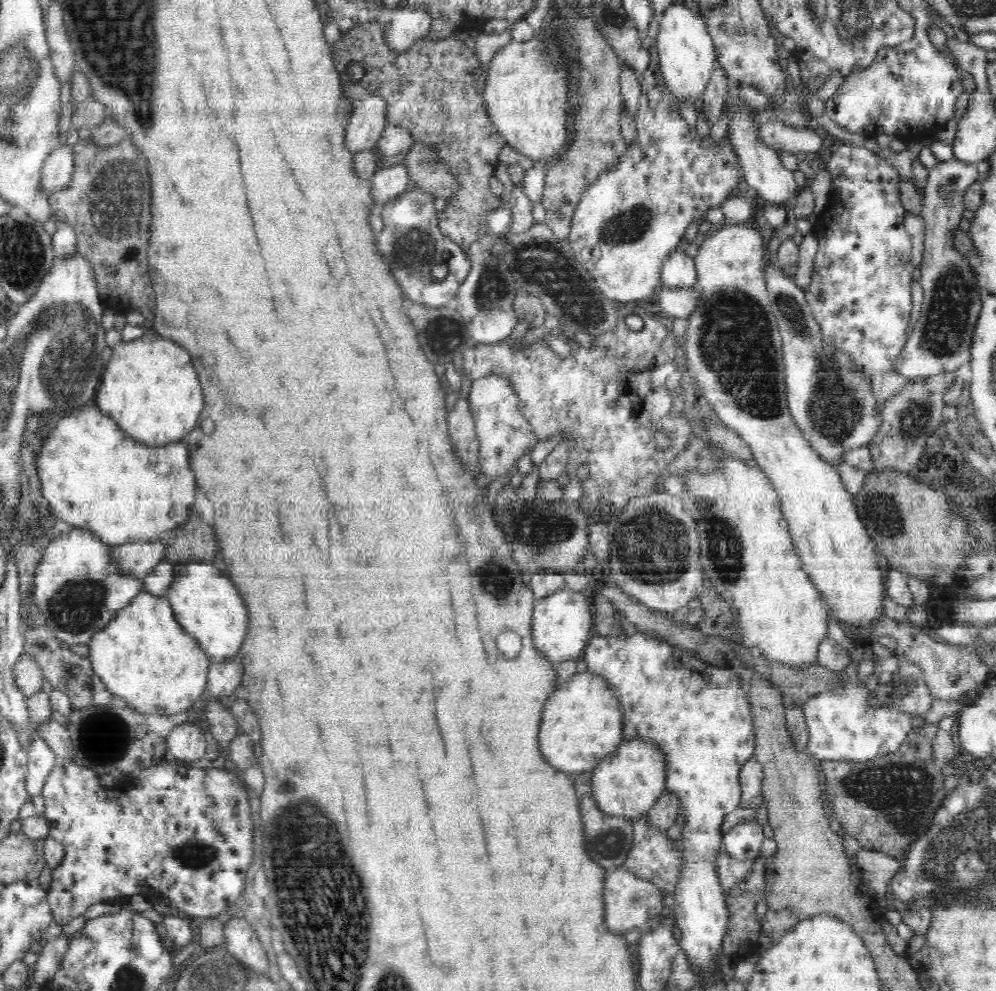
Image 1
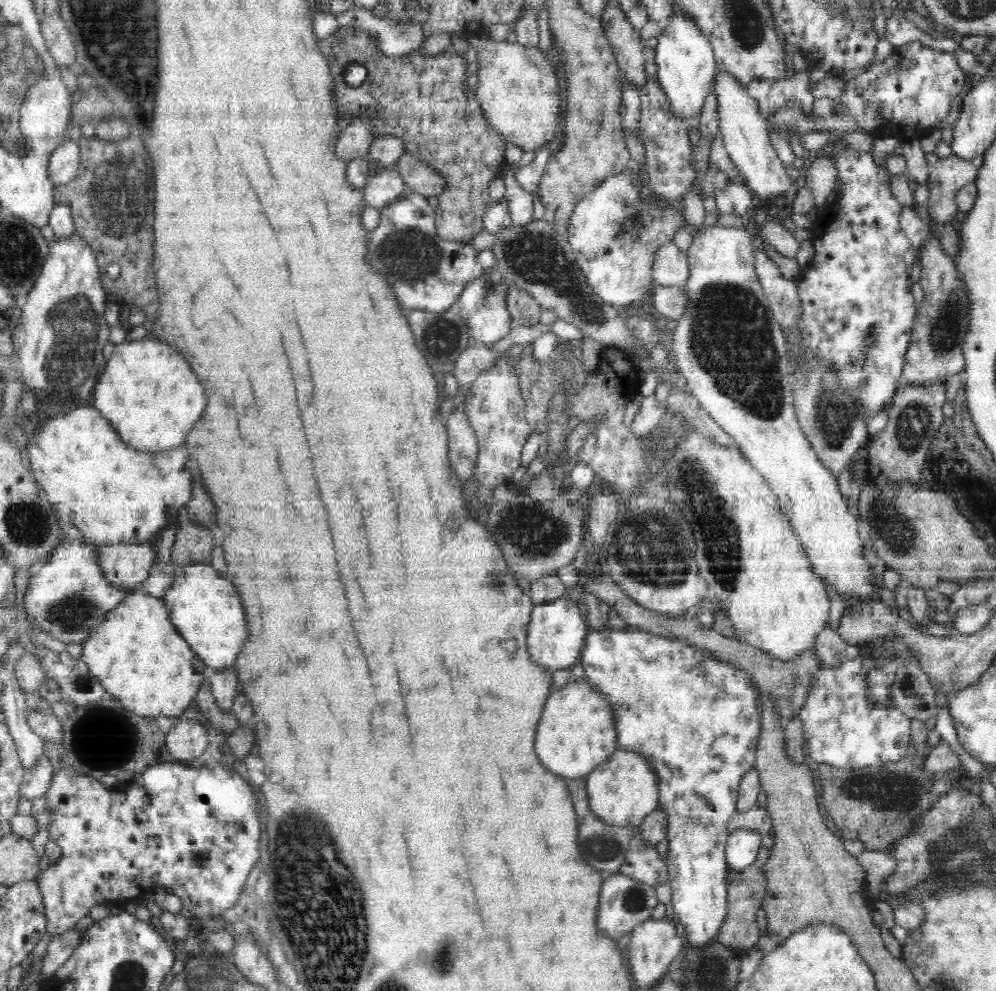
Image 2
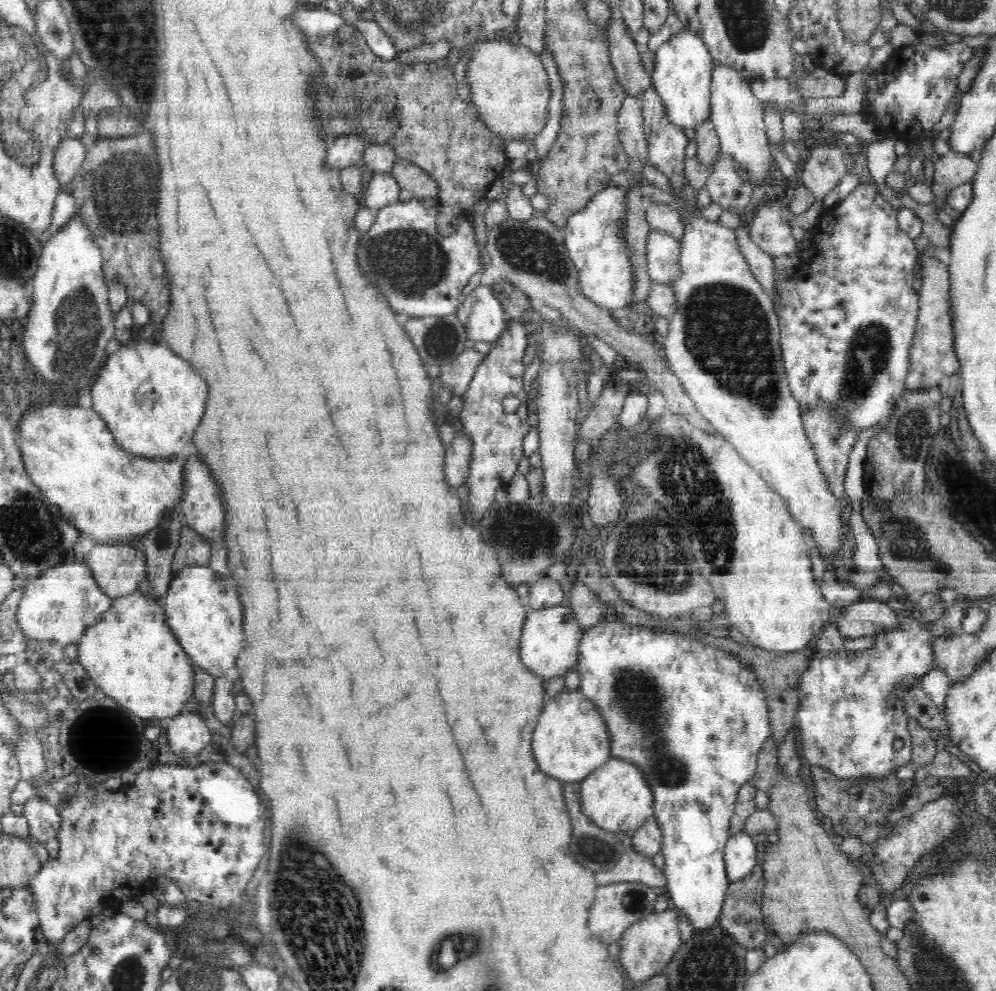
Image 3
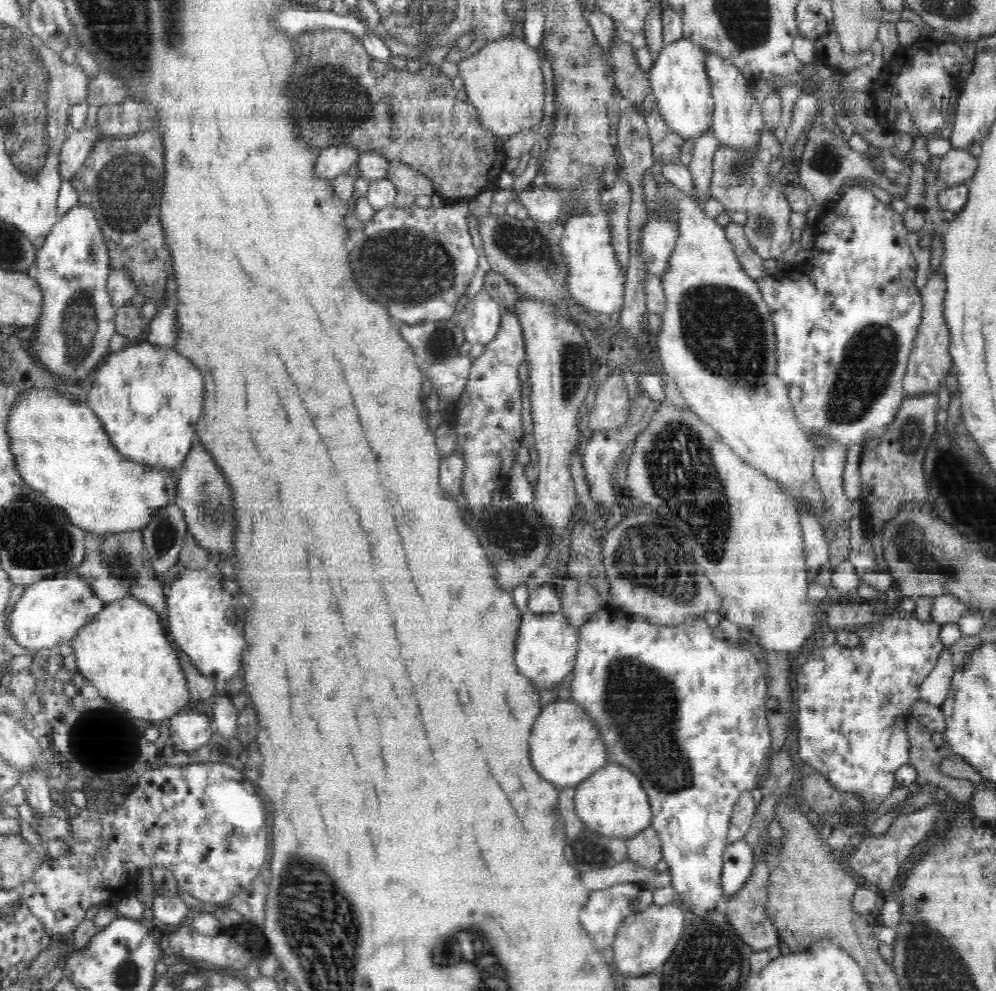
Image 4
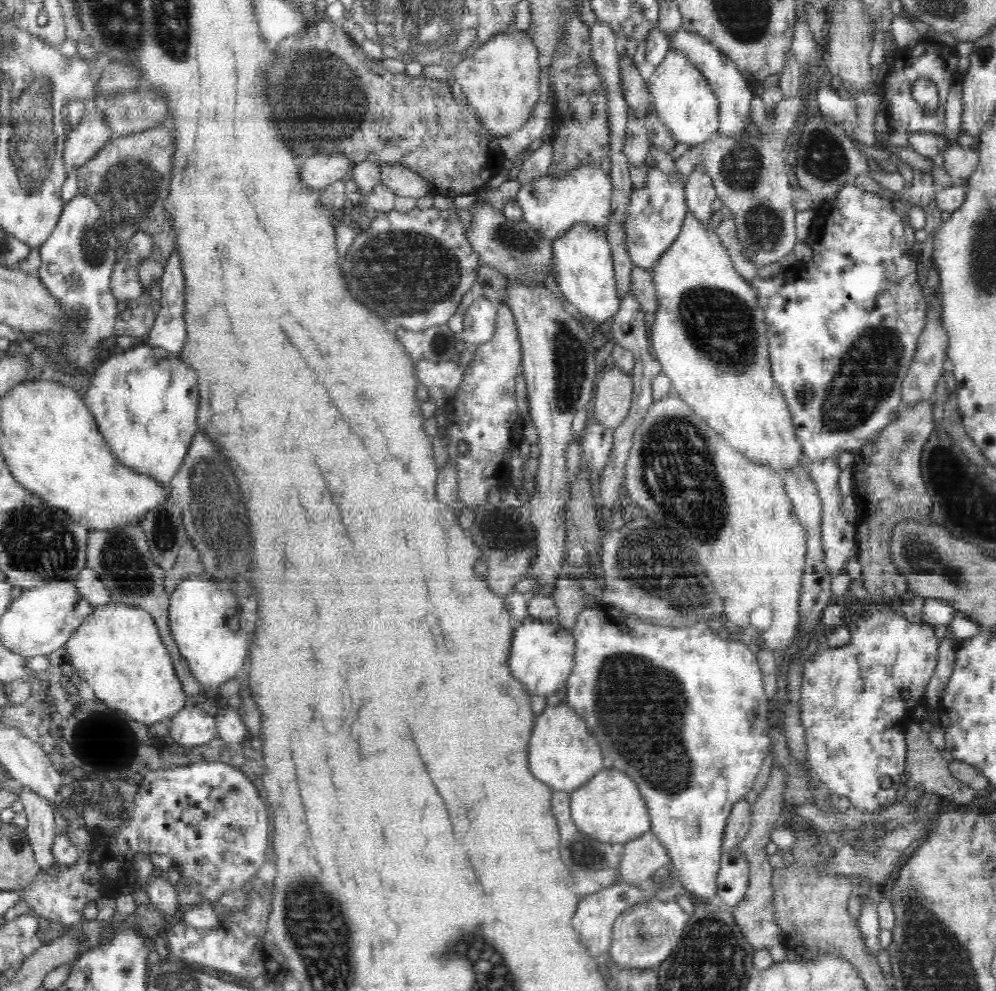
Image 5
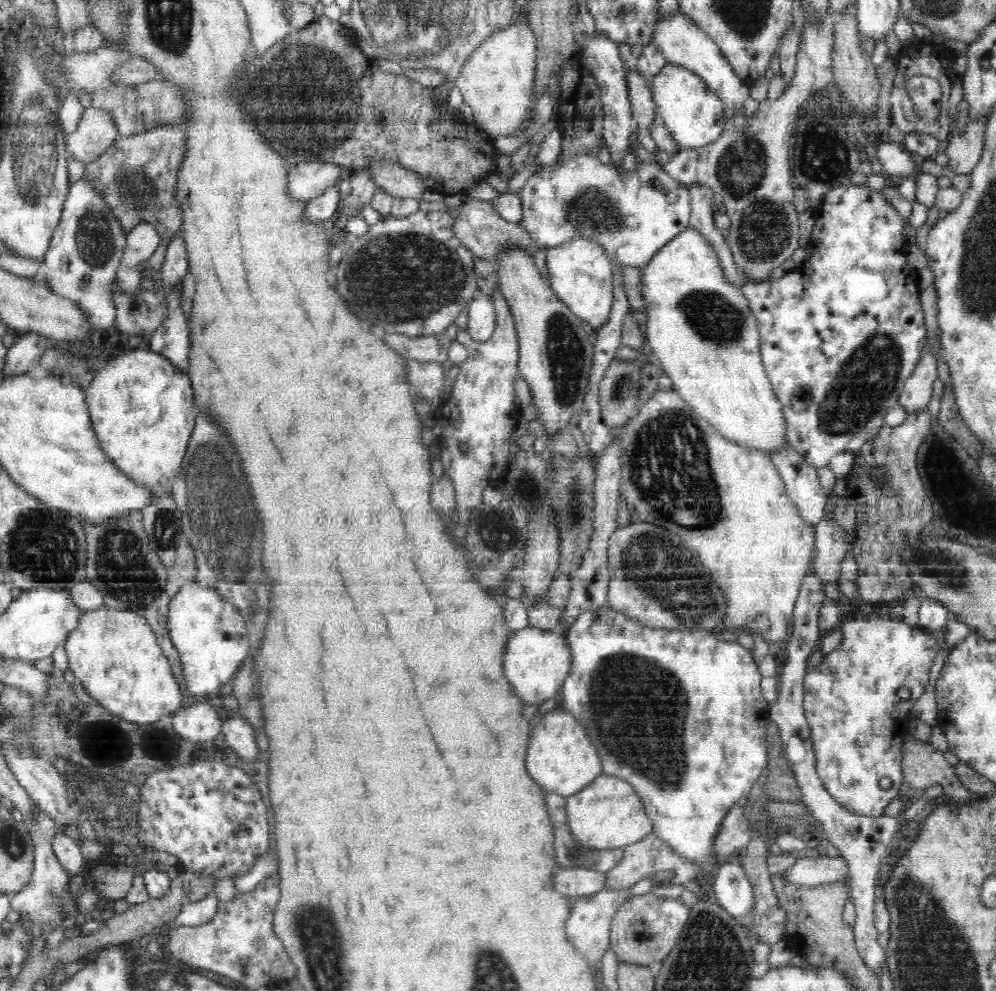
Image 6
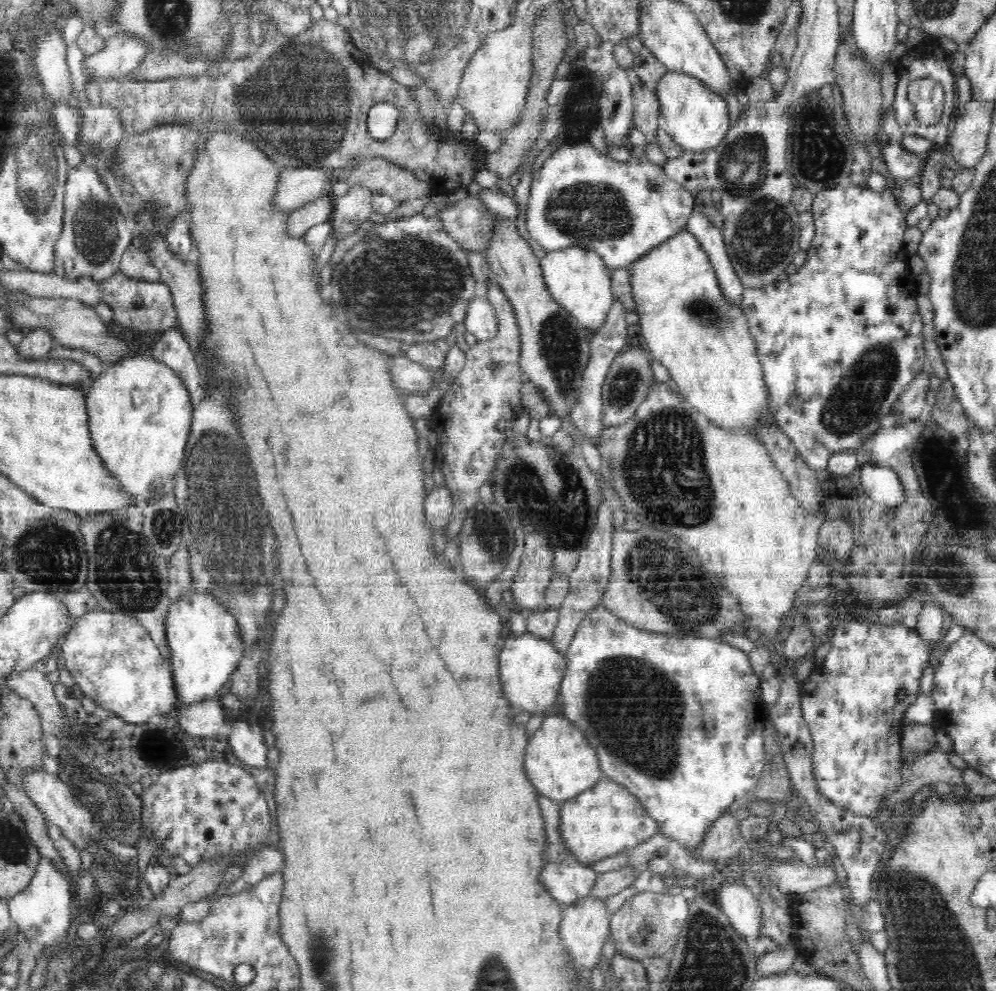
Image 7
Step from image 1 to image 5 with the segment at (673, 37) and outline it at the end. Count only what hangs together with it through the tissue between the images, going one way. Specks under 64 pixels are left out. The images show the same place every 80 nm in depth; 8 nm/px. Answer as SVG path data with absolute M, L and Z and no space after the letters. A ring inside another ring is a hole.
M669 49L662 64L648 78L647 87L654 110L664 126L678 143L694 146L715 137L719 100L707 83L707 78L692 63L690 57L684 54L686 51Z

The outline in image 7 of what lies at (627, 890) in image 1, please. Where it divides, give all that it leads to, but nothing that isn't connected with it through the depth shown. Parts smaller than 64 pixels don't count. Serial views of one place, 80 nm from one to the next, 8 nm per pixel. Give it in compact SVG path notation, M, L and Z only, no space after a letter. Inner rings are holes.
M589 894L576 901L573 906L564 907L562 922L559 924L559 932L567 951L570 952L572 959L586 970L593 969L602 958L602 946L610 934L611 915L607 912L606 899L607 897L596 897Z

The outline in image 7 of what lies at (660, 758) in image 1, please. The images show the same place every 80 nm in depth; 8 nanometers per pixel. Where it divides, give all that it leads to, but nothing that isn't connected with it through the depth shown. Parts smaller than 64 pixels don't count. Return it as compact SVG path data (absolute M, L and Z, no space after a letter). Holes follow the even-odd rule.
M602 778L591 789L562 804L561 827L564 843L576 856L576 862L587 867L592 861L614 856L648 840L657 833L657 823L650 818L639 797L634 796L618 781L607 778Z

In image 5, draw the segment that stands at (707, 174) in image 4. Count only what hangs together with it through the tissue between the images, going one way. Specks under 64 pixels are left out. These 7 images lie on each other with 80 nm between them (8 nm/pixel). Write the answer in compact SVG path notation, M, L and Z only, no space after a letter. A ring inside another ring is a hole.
M695 169L685 184L687 205L696 218L710 222L713 216L712 202L716 200L712 179L702 169Z

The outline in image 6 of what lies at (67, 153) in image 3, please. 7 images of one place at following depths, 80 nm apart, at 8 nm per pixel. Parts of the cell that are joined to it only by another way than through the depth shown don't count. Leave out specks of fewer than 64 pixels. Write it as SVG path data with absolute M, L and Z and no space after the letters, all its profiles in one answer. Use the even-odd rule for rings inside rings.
M91 106L84 109L76 130L66 136L65 141L70 160L80 161L86 166L111 148L119 137L109 111Z

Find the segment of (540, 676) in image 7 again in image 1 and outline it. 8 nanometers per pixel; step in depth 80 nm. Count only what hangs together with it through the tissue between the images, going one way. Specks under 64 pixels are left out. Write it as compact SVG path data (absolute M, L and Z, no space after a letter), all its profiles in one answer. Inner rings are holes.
M558 589L535 601L532 621L532 637L536 649L555 664L578 659L590 642L592 634L592 610L582 594Z

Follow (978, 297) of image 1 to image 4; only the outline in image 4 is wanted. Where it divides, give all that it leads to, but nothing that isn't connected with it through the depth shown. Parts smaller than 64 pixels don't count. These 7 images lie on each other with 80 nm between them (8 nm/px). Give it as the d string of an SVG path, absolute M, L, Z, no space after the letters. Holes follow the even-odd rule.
M952 148L946 155L941 156L938 164L938 180L946 183L946 189L964 184L976 173L977 158L968 151ZM934 274L921 292L922 316L916 334L914 348L907 364L907 373L903 380L903 391L906 397L934 393L939 389L942 378L946 377L950 364L953 364L949 353L951 333L944 318L944 303L947 292L947 281L942 274Z

